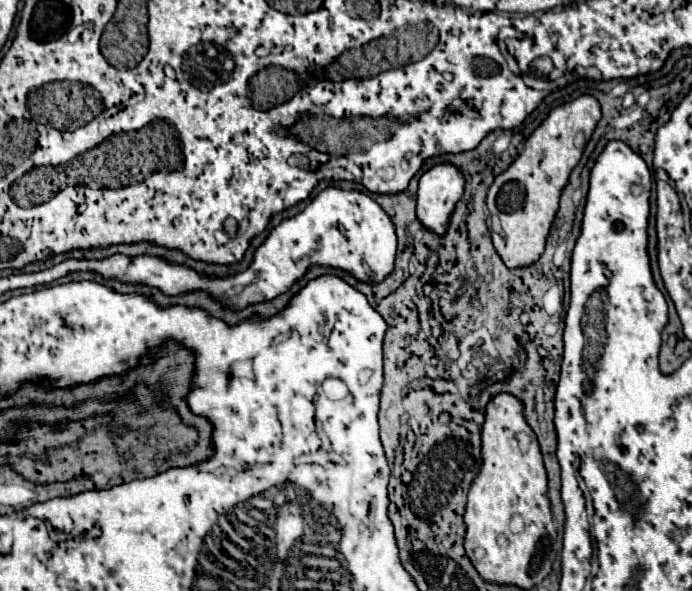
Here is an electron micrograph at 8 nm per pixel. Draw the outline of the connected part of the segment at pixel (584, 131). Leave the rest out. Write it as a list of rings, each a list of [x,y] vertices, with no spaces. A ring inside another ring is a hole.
[[[580,95],[578,99],[552,109],[540,127],[526,139],[512,165],[494,179],[486,207],[492,217],[500,219],[502,235],[492,231],[492,241],[508,267],[532,265],[542,255],[546,235],[558,211],[560,193],[568,183],[570,171],[580,161],[582,147],[598,121],[600,103],[592,95]]]

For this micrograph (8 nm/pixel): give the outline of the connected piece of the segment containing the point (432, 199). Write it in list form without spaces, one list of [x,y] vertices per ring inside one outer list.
[[[438,163],[430,167],[418,185],[418,219],[424,227],[444,233],[448,225],[448,217],[454,205],[460,201],[464,193],[464,175],[460,167],[452,163]]]

